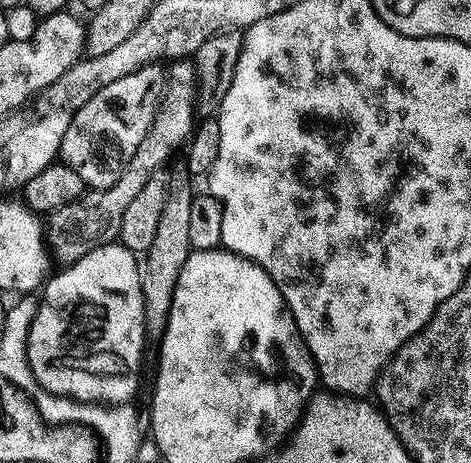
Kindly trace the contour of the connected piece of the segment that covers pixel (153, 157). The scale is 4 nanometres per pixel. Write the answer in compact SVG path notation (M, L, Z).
M173 61L166 70L164 96L160 99L159 108L156 109L152 127L146 132L146 136L142 136L138 152L134 152L131 160L124 165L124 171L120 173L118 180L110 184L110 188L89 189L81 194L78 200L47 215L46 241L55 261L57 258L60 264L76 262L95 246L112 244L119 239L126 207L137 198L138 192L142 192L146 180L150 180L153 174L161 173L165 169L163 166L176 153L176 157L181 153L182 147L191 138L197 125L196 110L198 111L198 89L195 61Z

